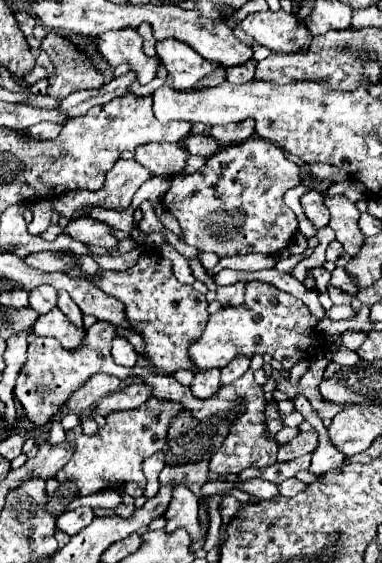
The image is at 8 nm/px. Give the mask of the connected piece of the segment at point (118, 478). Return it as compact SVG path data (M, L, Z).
M149 398L145 404L133 410L123 410L107 416L105 428L99 430L97 436L85 436L81 428L73 428L67 432L67 438L75 444L73 458L63 466L59 472L59 482L75 482L79 486L81 496L95 494L107 488L117 488L127 482L135 482L137 486L145 488L145 476L141 464L153 452L159 452L167 438L169 422L175 414L179 414L179 404Z

